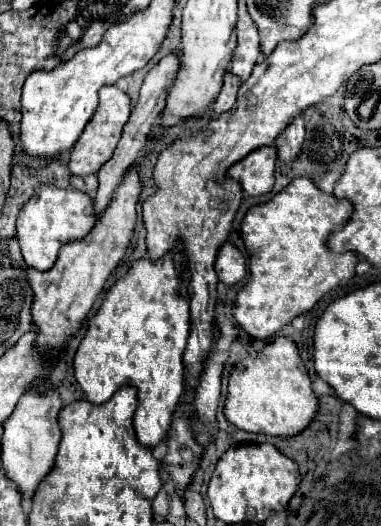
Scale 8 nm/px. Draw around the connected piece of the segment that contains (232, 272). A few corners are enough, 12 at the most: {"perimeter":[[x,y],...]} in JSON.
{"perimeter":[[226,242],[216,256],[220,282],[232,286],[246,276],[244,256]]}

